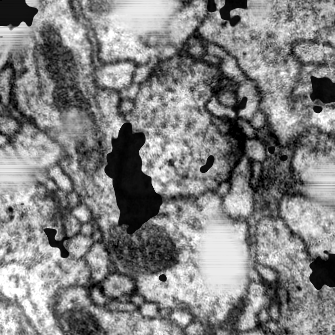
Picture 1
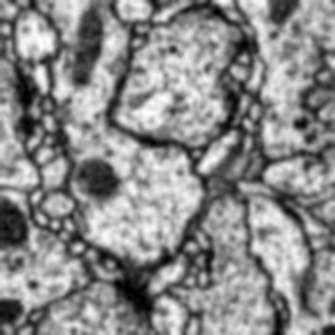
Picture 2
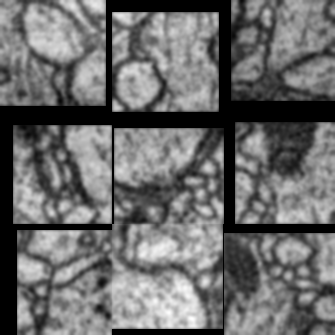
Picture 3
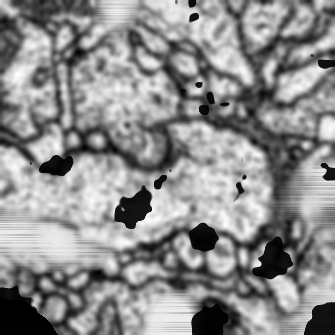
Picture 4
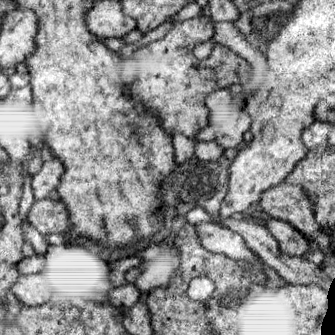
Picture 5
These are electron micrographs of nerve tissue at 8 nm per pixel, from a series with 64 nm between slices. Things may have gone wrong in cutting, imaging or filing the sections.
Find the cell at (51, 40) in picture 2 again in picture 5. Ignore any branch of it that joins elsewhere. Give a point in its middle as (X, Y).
(16, 44)

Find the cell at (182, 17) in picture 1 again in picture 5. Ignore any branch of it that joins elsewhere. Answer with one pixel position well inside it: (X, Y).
(221, 8)

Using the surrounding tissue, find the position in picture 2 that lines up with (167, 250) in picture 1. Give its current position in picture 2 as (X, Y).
(119, 191)

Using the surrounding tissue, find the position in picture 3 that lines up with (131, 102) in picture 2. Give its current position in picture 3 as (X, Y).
(133, 239)

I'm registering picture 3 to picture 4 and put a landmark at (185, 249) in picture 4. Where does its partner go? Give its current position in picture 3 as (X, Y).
(78, 216)

